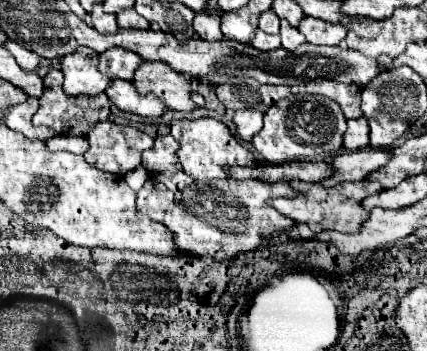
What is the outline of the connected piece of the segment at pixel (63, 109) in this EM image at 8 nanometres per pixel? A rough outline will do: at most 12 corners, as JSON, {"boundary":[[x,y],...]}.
{"boundary":[[61,70],[43,76],[33,116],[59,136],[85,136],[109,116],[105,94],[67,96]]}

